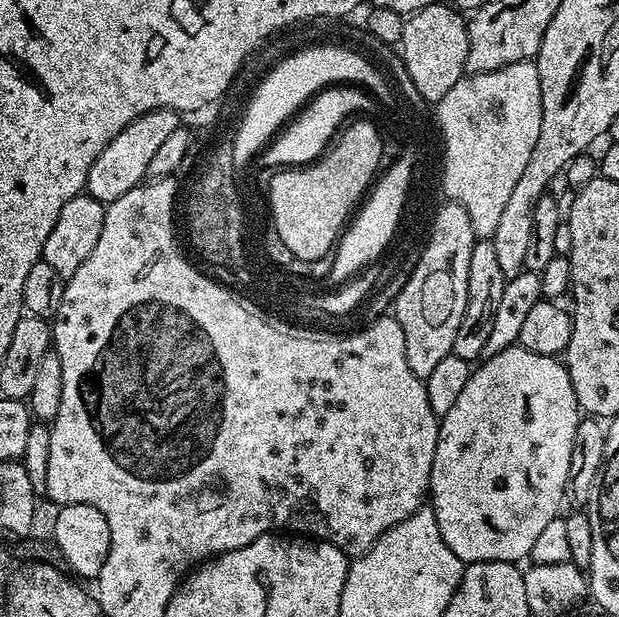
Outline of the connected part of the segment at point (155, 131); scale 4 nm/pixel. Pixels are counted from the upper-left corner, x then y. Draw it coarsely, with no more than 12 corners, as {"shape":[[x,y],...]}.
{"shape":[[178,113],[135,118],[95,158],[88,195],[108,206],[146,179]]}

